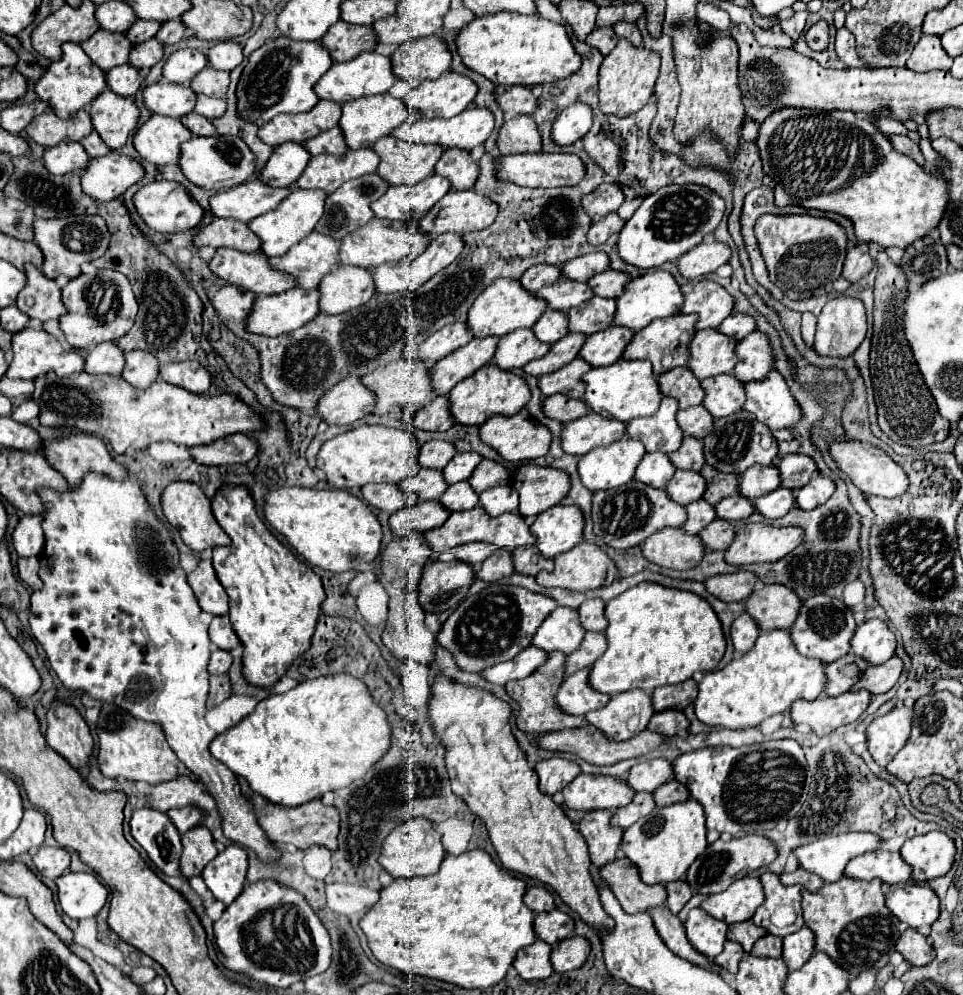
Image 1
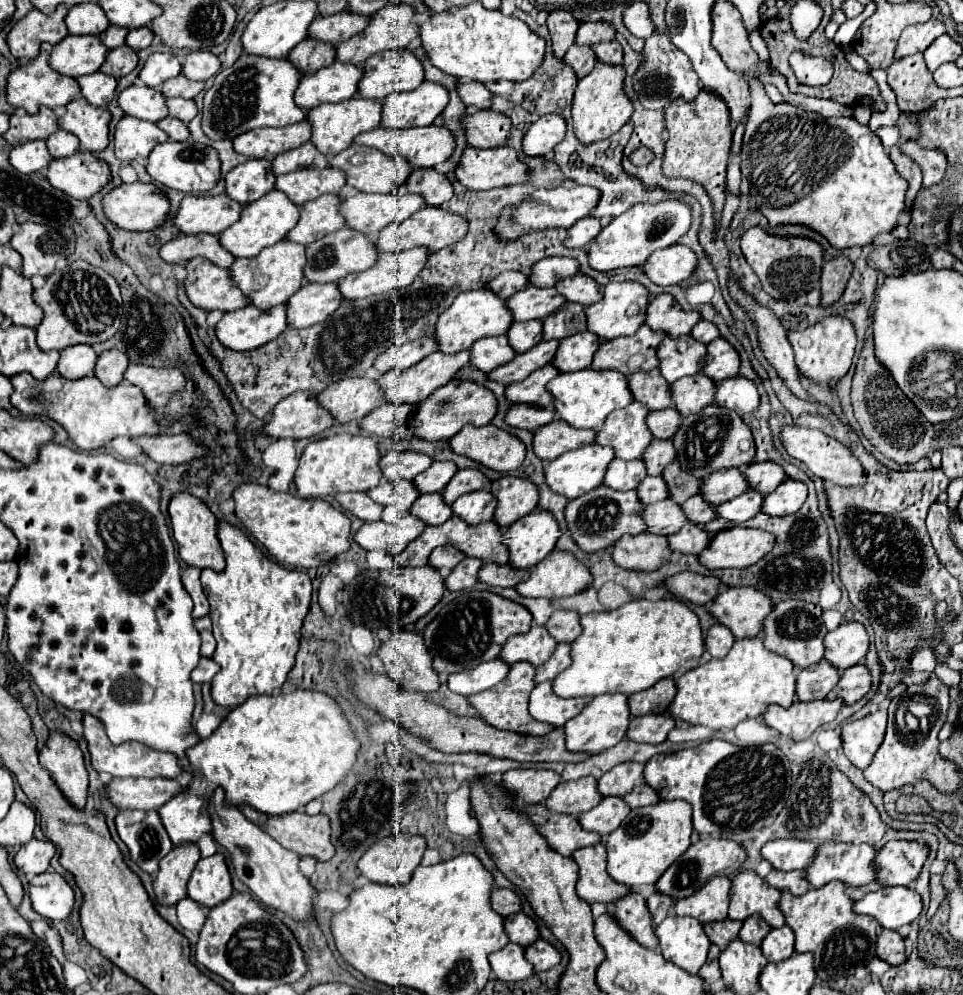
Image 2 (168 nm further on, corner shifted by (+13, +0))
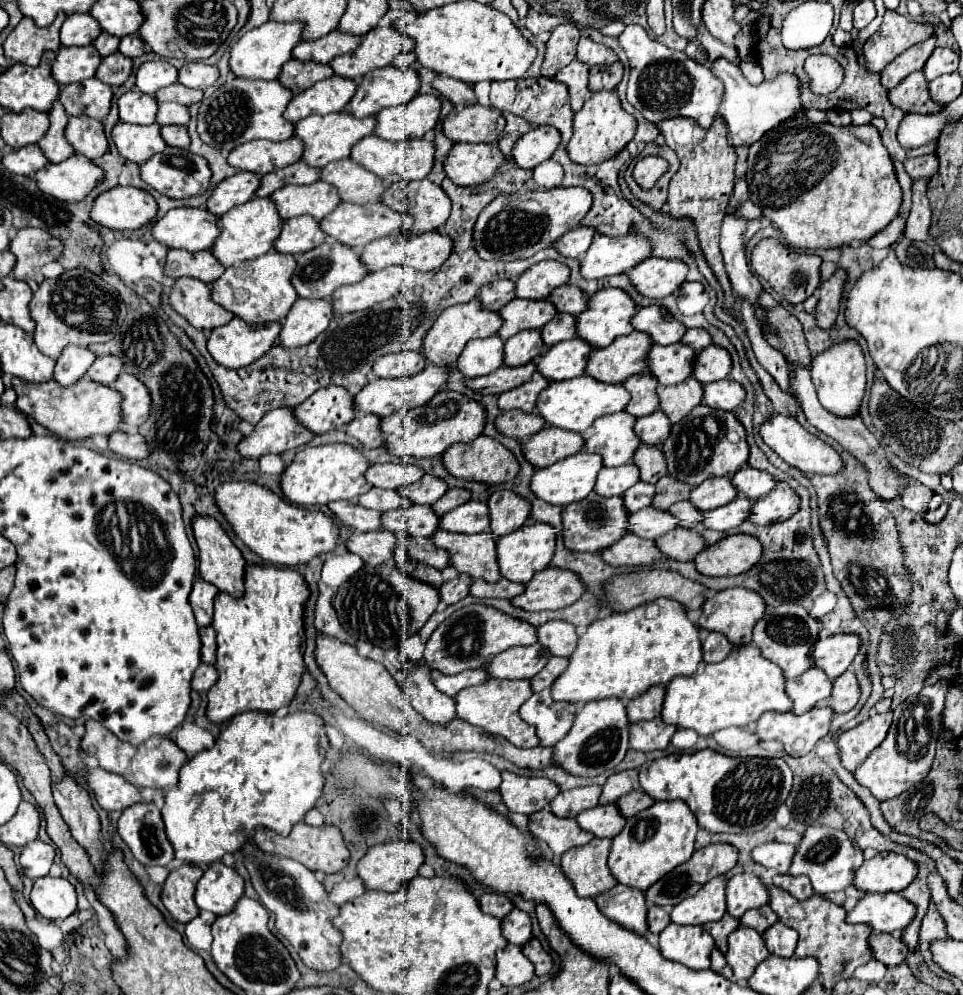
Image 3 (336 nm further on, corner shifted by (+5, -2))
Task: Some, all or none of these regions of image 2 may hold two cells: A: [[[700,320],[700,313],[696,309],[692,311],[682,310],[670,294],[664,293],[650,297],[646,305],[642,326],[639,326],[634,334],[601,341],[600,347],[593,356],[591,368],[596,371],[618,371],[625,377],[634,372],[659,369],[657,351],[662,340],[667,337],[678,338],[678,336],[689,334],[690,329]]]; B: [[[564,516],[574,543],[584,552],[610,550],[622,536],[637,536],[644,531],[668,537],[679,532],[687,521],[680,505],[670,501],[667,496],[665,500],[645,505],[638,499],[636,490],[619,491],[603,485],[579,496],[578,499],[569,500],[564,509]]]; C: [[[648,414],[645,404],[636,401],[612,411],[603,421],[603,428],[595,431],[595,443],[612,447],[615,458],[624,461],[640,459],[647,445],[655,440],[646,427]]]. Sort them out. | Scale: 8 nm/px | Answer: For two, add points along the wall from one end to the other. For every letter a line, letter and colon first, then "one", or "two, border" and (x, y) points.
A: two, border (643, 323), (652, 330), (658, 330), (667, 336)
B: two, border (644, 504), (640, 515), (645, 525), (645, 530)
C: one

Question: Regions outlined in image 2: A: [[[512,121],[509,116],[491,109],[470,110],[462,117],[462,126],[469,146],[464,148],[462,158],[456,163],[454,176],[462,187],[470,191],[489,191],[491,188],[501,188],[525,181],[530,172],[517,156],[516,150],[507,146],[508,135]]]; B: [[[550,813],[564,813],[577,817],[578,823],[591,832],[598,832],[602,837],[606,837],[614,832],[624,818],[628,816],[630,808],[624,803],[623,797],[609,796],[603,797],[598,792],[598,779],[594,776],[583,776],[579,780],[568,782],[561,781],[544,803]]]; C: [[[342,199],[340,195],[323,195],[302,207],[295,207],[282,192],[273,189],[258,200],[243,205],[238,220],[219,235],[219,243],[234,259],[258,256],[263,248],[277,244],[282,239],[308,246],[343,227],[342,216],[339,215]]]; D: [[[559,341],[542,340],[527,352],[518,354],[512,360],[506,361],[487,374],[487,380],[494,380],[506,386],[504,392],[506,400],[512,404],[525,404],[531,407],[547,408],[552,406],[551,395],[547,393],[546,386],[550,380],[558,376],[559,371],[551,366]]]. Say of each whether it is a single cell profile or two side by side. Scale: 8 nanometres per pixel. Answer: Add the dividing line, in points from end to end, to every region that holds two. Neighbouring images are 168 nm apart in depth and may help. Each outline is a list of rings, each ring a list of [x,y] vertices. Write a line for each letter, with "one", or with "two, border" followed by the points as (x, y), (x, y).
A: two, border (505, 145), (496, 145), (494, 147), (469, 146)
B: two, border (603, 797), (594, 807), (582, 811), (576, 816)
C: two, border (300, 207), (297, 222), (285, 234), (285, 238)
D: two, border (550, 364), (547, 363), (532, 371), (523, 379), (506, 386)

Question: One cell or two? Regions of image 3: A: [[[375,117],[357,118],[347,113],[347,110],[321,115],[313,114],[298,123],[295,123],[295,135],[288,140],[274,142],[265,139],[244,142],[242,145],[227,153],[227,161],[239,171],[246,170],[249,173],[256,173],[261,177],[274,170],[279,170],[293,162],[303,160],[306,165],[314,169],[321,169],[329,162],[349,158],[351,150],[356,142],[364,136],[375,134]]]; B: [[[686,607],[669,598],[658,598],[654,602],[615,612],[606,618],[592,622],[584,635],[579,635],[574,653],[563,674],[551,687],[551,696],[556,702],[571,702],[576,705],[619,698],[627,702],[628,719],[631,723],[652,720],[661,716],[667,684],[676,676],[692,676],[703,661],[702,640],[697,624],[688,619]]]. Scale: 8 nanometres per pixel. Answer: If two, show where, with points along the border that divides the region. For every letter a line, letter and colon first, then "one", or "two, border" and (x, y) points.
A: two, border (294, 136), (302, 142), (301, 159)
B: two, border (666, 685), (663, 683), (653, 685), (627, 702)

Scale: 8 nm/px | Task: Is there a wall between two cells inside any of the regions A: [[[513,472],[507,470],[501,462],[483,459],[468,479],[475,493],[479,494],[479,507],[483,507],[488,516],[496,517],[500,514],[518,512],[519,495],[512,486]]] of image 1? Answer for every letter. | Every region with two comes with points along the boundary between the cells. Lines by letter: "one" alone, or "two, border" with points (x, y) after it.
A: two, border (510, 484), (495, 485), (479, 494)

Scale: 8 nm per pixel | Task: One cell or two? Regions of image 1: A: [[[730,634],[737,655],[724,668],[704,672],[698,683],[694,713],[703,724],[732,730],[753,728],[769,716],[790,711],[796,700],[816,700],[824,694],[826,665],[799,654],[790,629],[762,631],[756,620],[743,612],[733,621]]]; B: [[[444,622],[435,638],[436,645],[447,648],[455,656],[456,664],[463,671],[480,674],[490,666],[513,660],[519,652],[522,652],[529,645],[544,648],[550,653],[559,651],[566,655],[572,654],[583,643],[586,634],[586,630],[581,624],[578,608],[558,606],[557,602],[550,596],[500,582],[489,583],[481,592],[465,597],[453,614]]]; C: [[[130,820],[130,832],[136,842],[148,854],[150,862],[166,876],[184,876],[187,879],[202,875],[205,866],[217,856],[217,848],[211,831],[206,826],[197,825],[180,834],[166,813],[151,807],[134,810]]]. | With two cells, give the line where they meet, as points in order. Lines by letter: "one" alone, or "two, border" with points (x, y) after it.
A: two, border (761, 630), (752, 648), (737, 655)
B: two, border (558, 607), (540, 623), (532, 636), (532, 644)
C: two, border (180, 834), (181, 853), (179, 867), (182, 875)

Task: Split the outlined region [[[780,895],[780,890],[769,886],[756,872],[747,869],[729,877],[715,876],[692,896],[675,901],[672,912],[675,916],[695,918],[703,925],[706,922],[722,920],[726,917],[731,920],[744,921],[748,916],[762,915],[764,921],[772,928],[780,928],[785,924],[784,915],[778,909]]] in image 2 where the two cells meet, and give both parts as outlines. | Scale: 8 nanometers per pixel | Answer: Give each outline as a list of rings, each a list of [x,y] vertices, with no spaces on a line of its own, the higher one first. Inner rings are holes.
[[[748,869],[737,872],[735,875],[731,876],[731,888],[729,893],[730,902],[727,918],[744,921],[748,916],[762,915],[764,921],[772,928],[780,928],[780,926],[785,924],[784,915],[781,914],[778,909],[780,895],[780,890],[769,886],[756,872]]]
[[[715,876],[698,892],[673,903],[675,916],[691,917],[706,922],[722,920],[728,916],[731,876]]]

